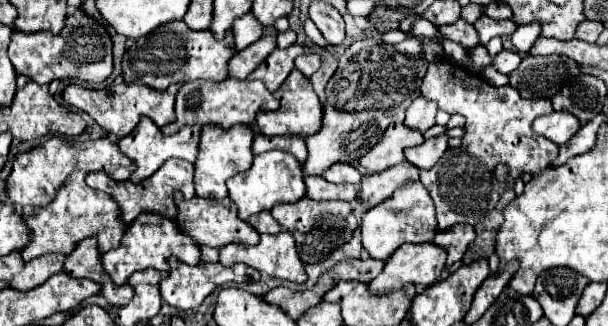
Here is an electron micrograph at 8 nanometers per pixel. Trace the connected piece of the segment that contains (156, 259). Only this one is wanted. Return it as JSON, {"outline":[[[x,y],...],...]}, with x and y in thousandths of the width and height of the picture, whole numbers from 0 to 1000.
{"outline":[[[230,656],[217,687],[211,687],[197,755],[168,779],[168,816],[174,840],[184,853],[191,871],[207,871],[214,840],[240,822],[257,822],[276,834],[276,791],[289,785],[296,804],[306,804],[313,816],[329,804],[329,761],[313,724],[299,718],[289,675],[276,675],[263,656]]]}

